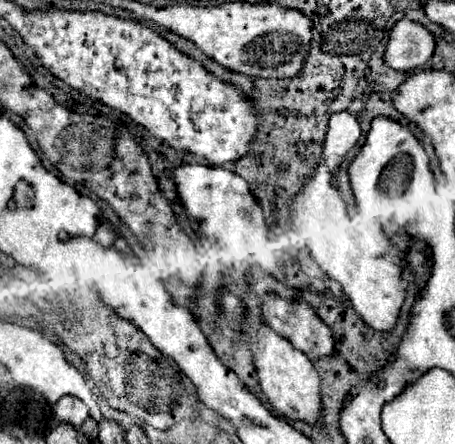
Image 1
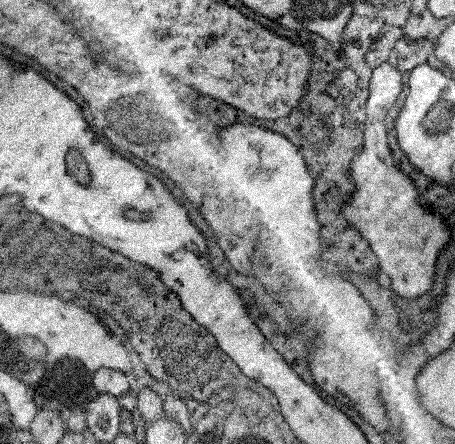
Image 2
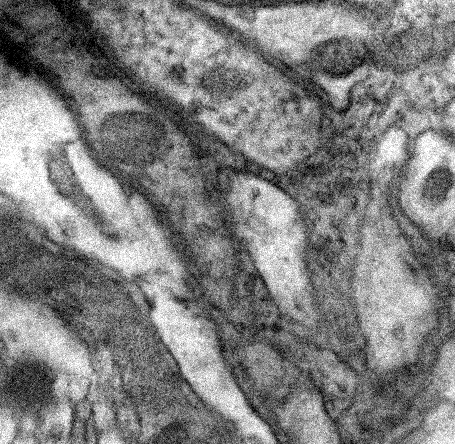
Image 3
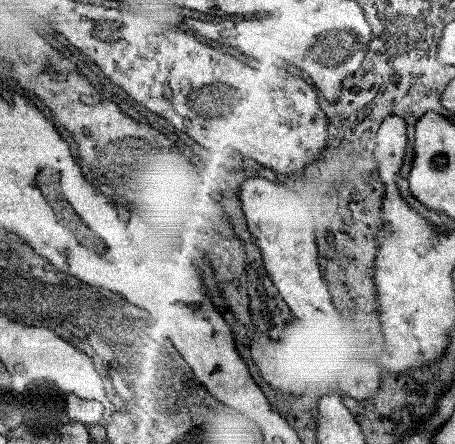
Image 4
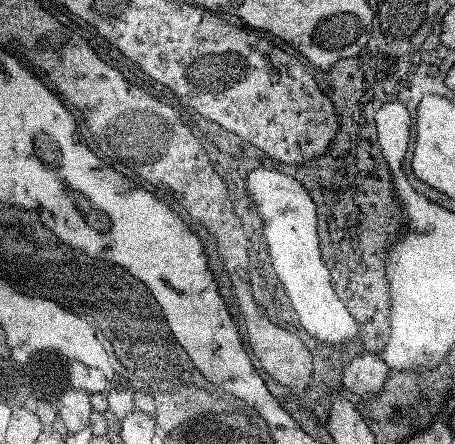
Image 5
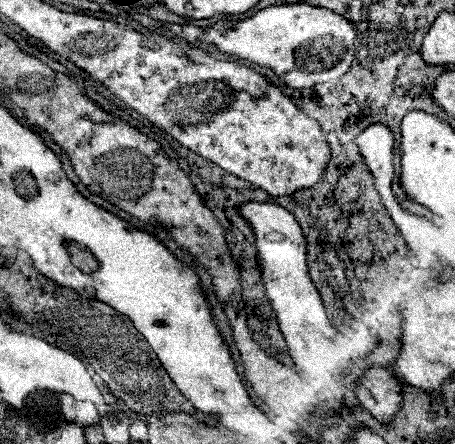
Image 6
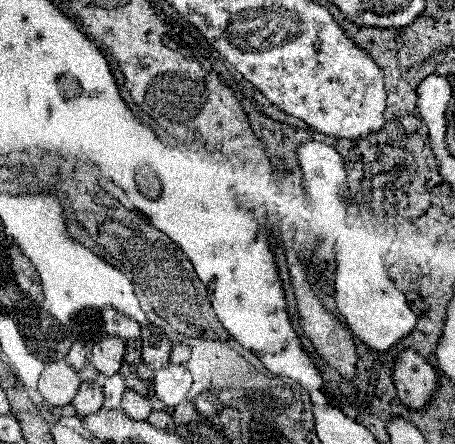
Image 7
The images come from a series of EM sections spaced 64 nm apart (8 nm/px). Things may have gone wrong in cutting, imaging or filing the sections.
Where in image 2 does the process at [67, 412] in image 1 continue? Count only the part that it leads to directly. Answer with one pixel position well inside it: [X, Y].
[105, 381]

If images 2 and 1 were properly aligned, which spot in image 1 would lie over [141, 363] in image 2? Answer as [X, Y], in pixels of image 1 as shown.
[102, 385]

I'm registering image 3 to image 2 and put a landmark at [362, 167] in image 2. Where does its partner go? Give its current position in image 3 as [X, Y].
[353, 227]

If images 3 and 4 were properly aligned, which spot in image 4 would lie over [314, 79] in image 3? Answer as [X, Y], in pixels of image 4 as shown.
[305, 73]

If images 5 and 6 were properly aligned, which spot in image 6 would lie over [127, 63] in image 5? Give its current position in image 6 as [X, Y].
[104, 101]

